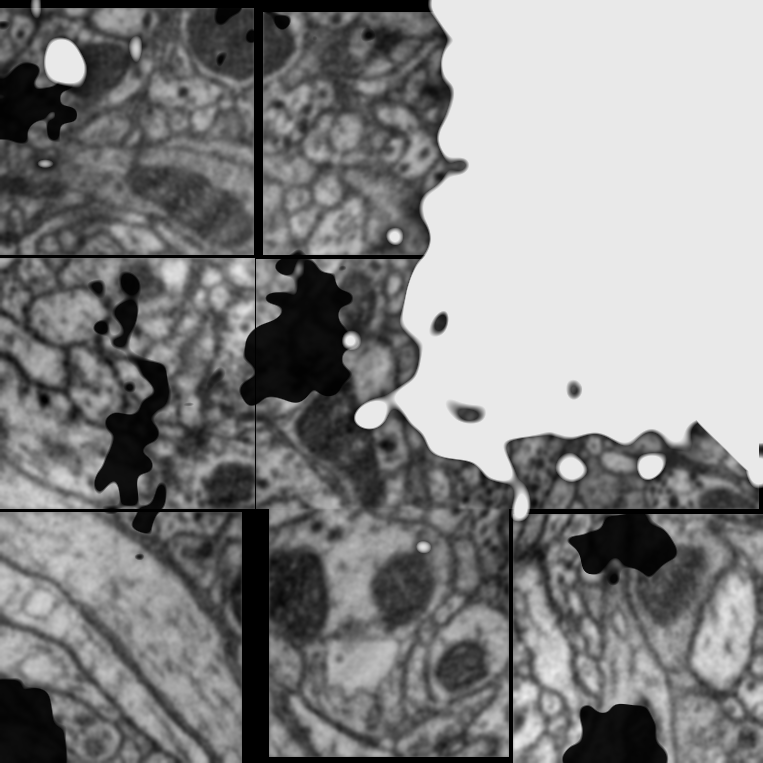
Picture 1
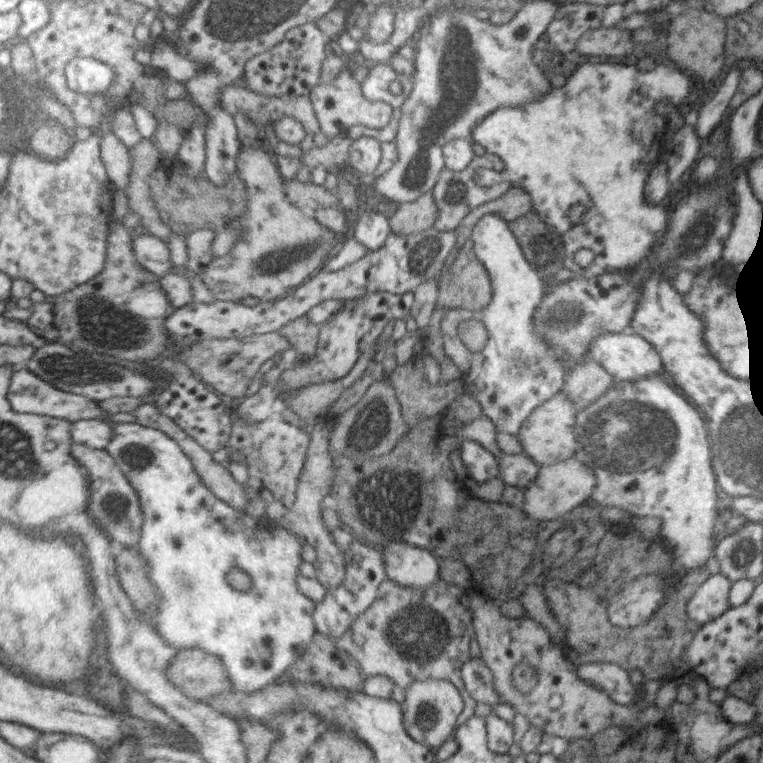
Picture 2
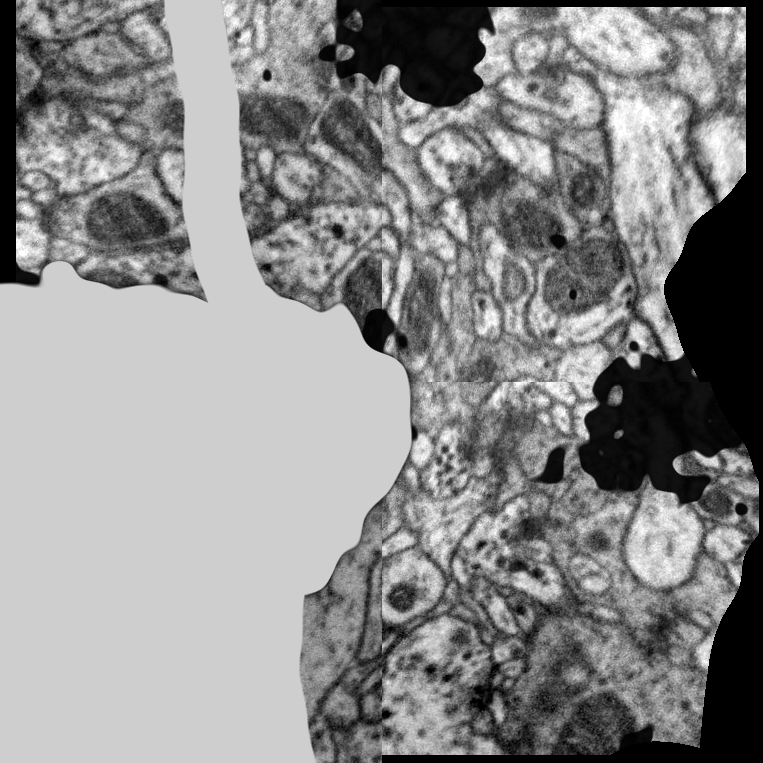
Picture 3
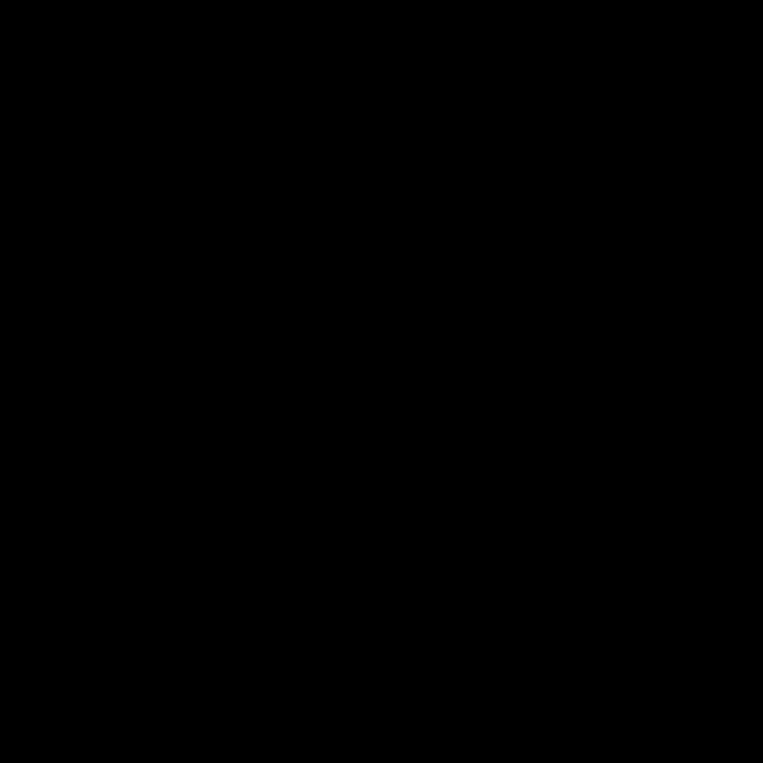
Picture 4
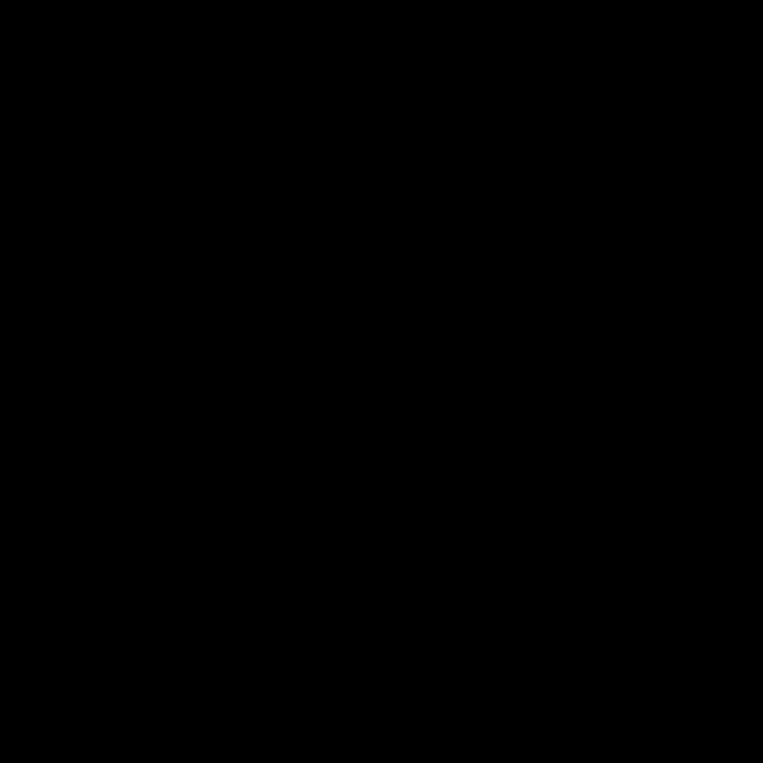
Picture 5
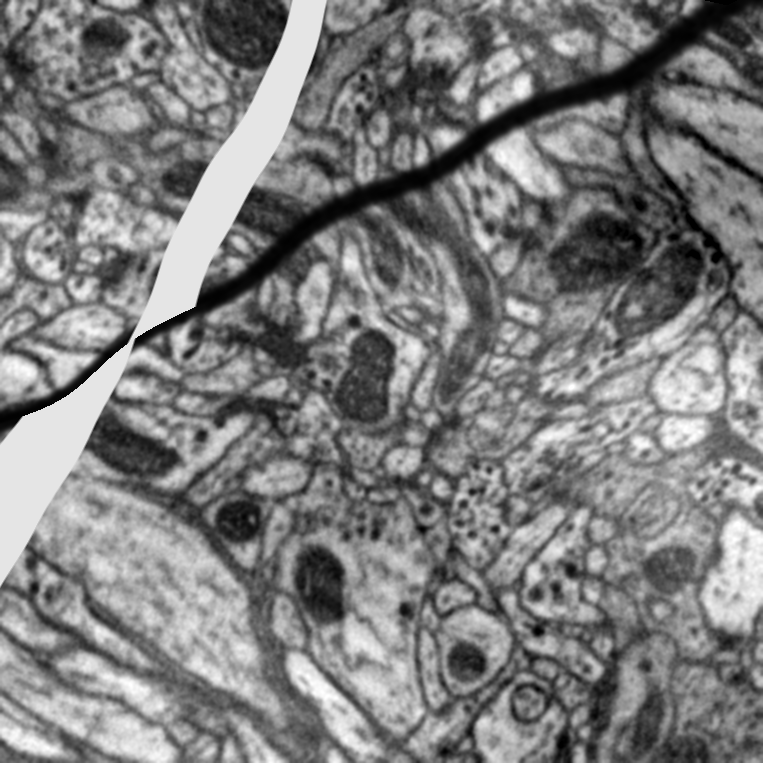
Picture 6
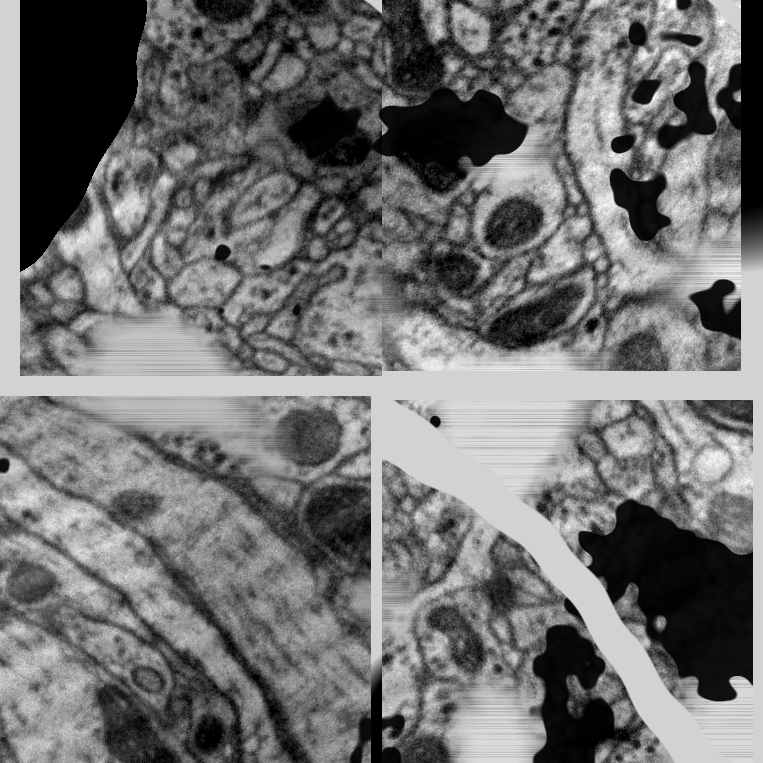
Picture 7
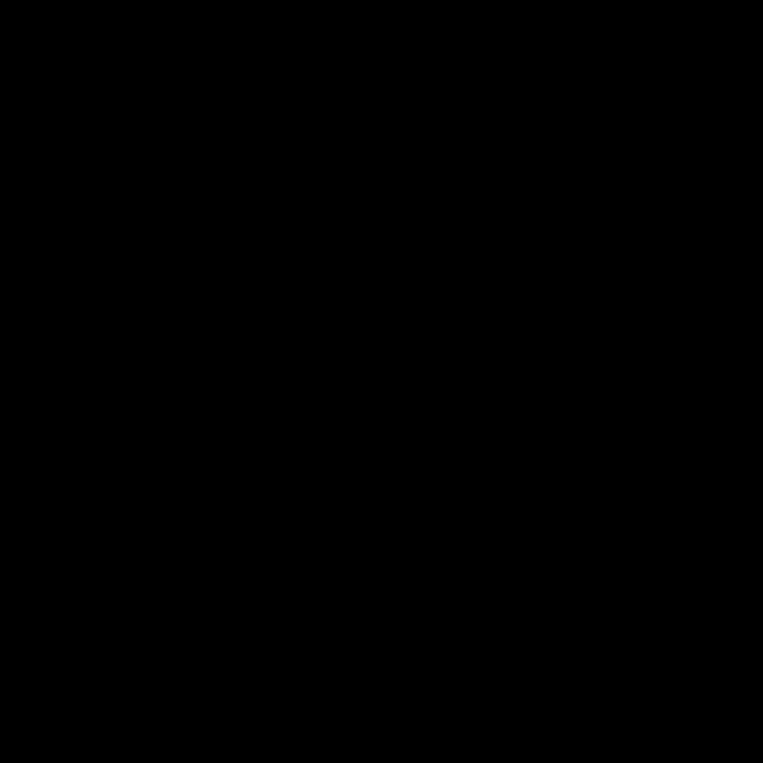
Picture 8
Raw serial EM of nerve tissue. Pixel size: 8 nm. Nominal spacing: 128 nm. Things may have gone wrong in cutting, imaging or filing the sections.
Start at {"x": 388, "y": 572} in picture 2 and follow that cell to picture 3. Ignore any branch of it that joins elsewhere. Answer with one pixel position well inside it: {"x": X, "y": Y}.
{"x": 419, "y": 449}

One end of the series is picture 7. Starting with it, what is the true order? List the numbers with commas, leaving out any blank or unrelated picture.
7, 1, 6, 3, 2

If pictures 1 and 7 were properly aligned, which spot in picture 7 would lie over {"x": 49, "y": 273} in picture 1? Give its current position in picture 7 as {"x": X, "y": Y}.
{"x": 176, "y": 243}

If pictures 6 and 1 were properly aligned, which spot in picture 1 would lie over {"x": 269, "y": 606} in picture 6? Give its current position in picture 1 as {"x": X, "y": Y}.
{"x": 229, "y": 643}

